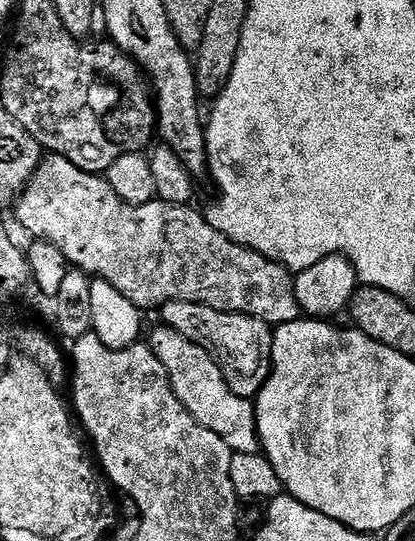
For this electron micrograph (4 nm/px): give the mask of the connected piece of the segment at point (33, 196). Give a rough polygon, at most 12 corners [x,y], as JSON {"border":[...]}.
{"border":[[47,153],[16,203],[35,239],[149,312],[271,328],[295,275],[193,205],[133,206]]}

